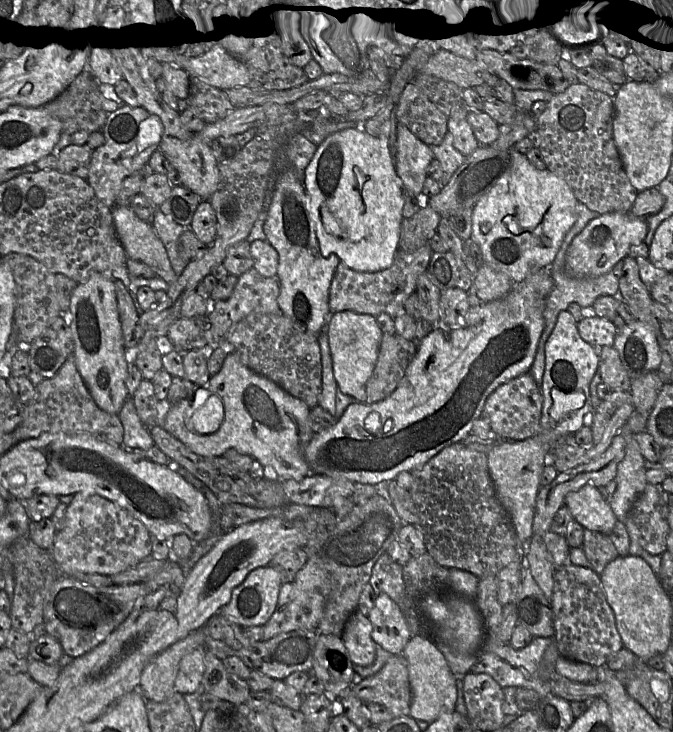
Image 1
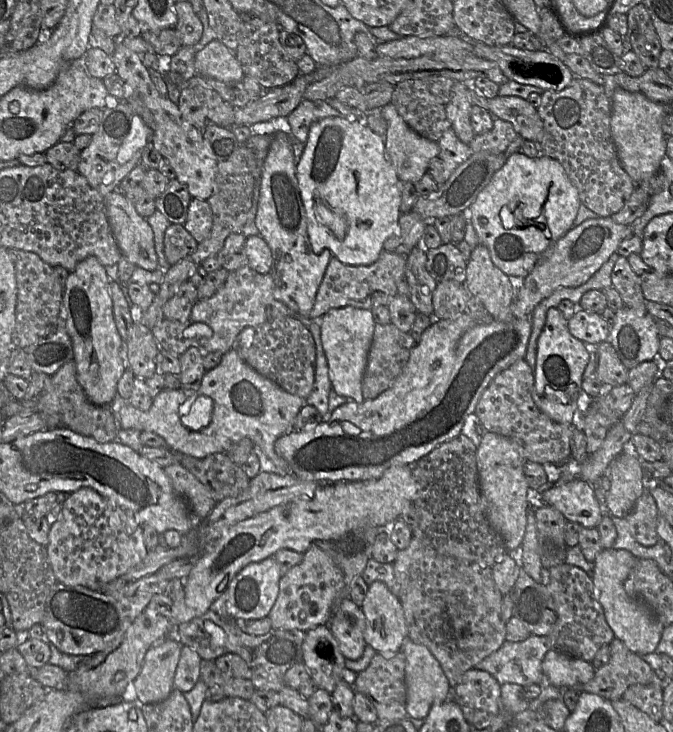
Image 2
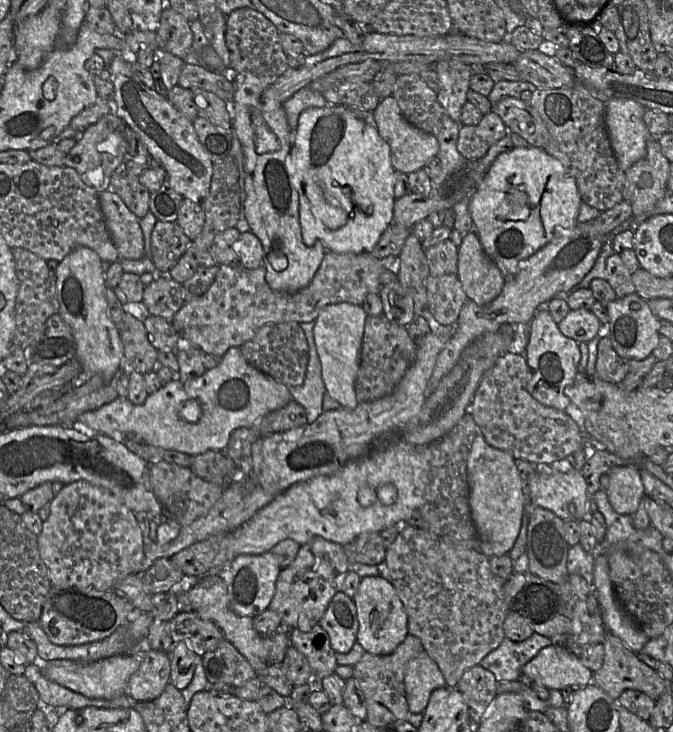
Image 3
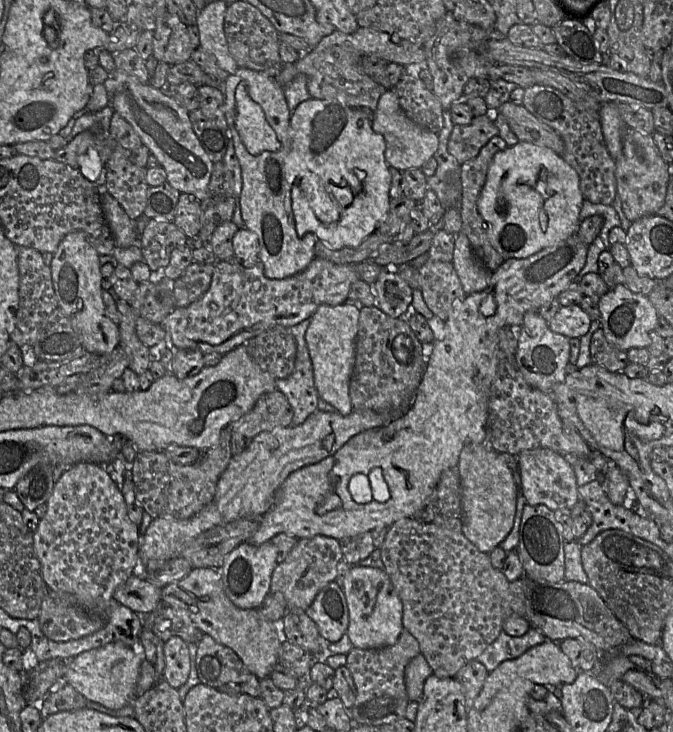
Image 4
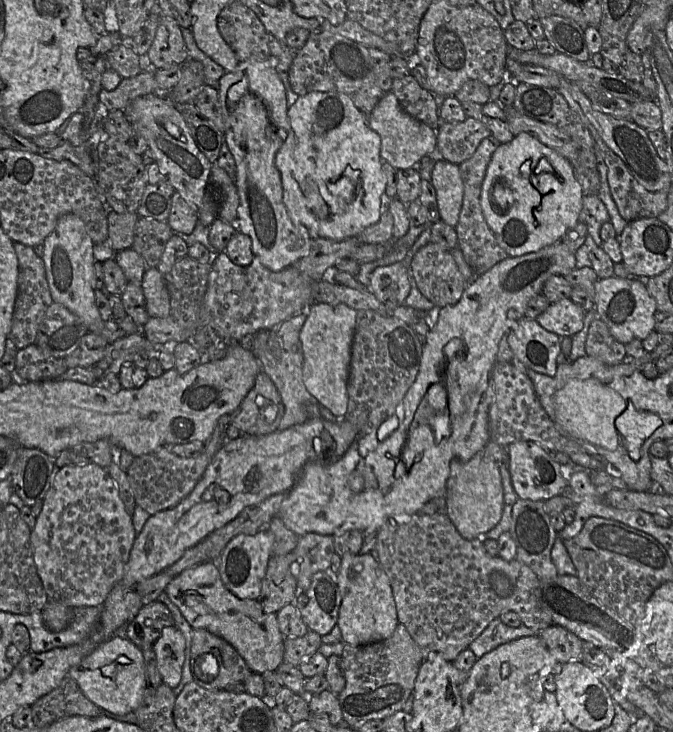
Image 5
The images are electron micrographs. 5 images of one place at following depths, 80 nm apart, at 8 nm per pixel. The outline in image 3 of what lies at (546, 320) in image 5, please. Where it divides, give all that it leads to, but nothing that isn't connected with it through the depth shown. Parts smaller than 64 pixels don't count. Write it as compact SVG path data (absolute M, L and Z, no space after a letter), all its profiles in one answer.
M589 309L570 310L558 323L563 335L577 342L588 343L597 336L601 326L600 320Z

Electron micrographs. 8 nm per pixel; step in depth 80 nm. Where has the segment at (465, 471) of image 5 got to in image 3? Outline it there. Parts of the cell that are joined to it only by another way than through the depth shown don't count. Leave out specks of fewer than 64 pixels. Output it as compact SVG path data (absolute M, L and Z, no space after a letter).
M479 431L471 443L467 478L471 516L479 538L478 549L489 558L508 555L520 532L525 501L516 459L511 453L488 444Z

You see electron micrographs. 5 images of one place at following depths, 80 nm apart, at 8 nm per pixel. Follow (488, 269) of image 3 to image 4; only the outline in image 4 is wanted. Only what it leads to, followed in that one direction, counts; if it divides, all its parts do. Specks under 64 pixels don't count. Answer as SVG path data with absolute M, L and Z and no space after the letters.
M461 232L456 235L452 263L467 295L488 287L492 272L476 258L468 237Z

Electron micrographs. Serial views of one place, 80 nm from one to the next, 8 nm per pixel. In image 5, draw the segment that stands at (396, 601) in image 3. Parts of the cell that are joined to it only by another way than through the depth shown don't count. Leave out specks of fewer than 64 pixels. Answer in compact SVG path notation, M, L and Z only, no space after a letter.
M370 553L344 555L336 577L342 597L337 622L342 641L351 646L364 646L391 637L399 621L390 579L379 561Z

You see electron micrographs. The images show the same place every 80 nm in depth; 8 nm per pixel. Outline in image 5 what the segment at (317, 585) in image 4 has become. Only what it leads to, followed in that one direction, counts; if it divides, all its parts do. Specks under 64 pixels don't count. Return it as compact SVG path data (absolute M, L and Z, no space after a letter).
M313 532L299 537L298 545L293 551L293 573L299 590L309 587L314 574L330 568L335 554L333 537Z

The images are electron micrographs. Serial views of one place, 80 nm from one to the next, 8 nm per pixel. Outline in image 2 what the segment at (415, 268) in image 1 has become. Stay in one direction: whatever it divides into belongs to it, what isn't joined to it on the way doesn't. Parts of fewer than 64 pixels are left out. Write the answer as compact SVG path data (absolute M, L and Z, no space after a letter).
M383 251L370 265L348 265L332 256L318 288L309 319L322 318L330 309L352 306L372 310L377 306L388 306L398 294L398 285L404 280L407 255Z

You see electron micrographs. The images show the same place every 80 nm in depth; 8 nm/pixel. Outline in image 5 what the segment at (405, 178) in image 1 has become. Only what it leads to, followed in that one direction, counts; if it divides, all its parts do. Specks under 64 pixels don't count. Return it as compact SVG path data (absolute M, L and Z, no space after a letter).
M392 91L387 92L370 113L369 126L381 138L382 160L387 161L396 169L414 167L422 157L436 150L436 130L408 115Z

